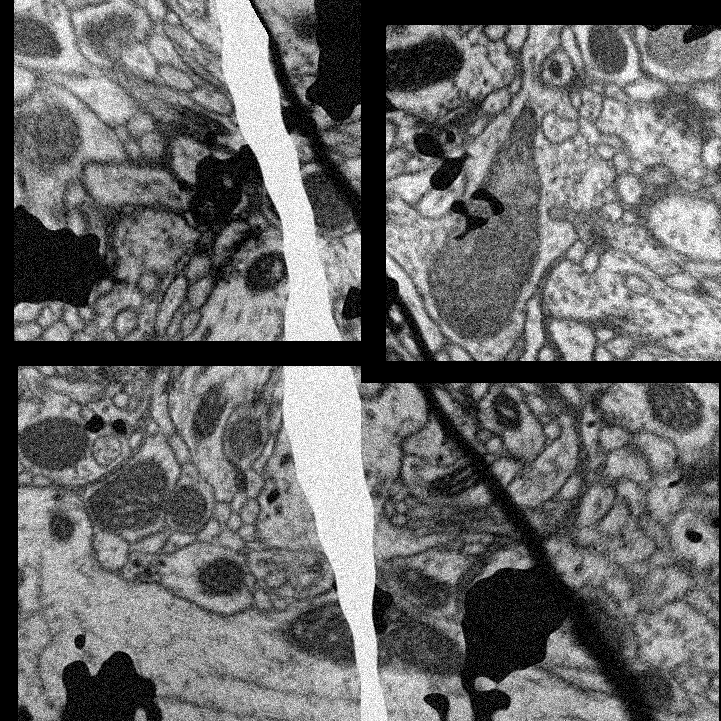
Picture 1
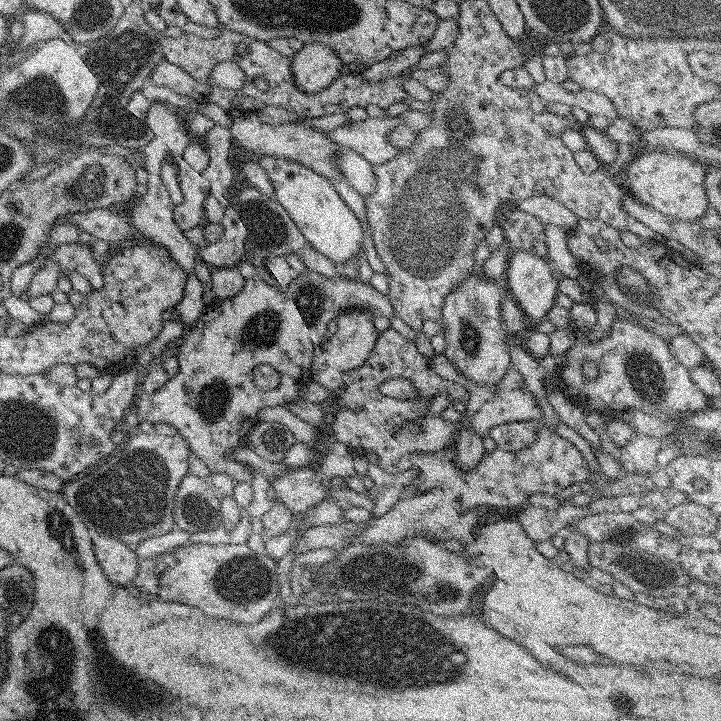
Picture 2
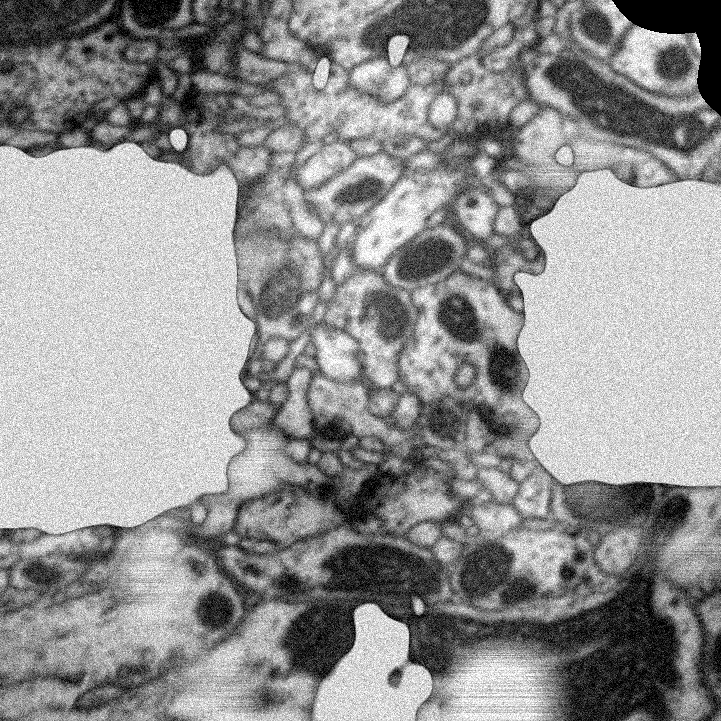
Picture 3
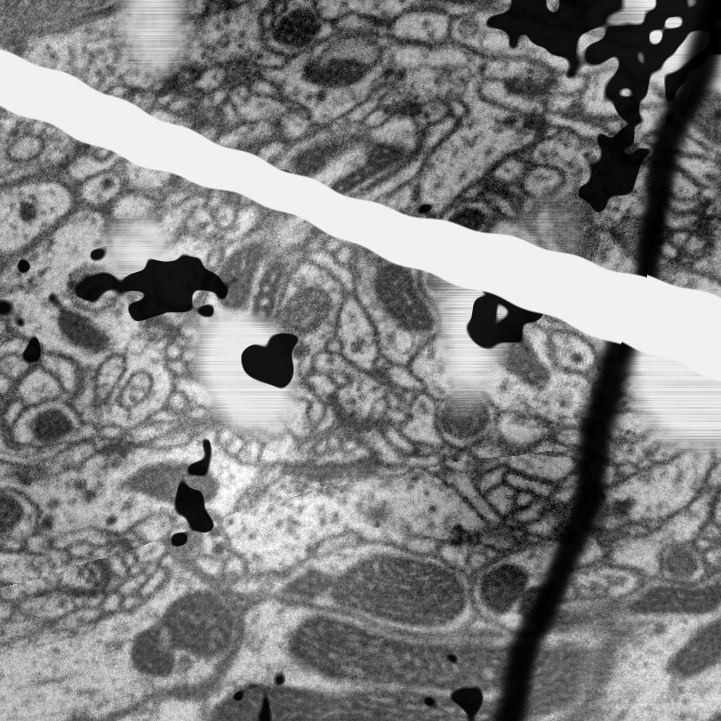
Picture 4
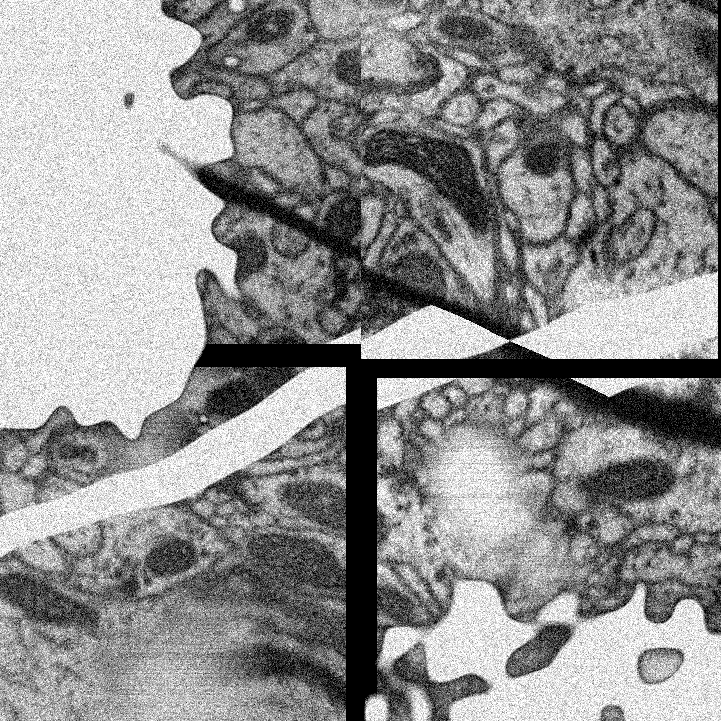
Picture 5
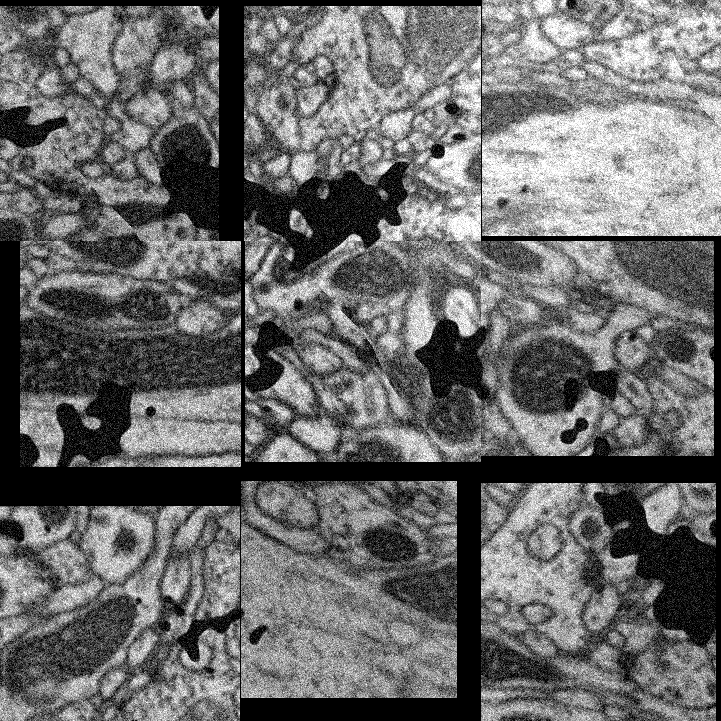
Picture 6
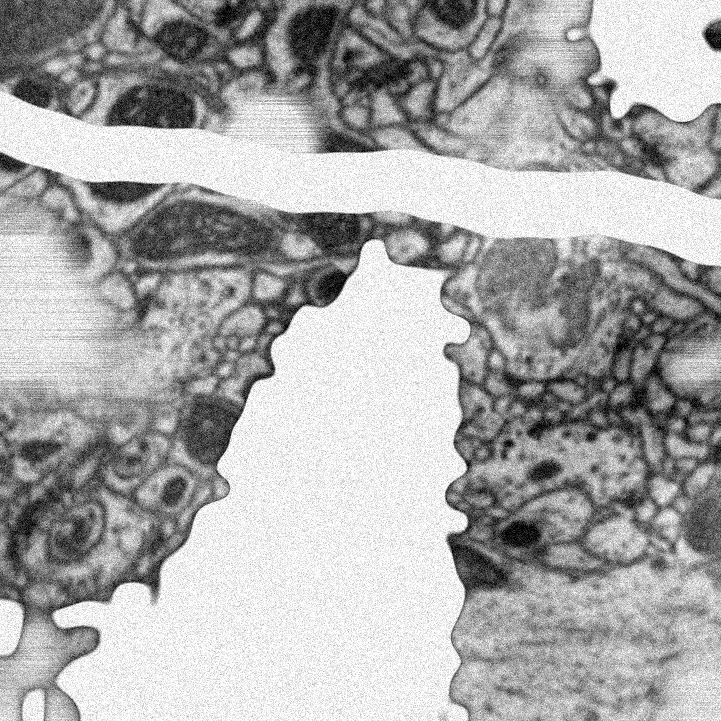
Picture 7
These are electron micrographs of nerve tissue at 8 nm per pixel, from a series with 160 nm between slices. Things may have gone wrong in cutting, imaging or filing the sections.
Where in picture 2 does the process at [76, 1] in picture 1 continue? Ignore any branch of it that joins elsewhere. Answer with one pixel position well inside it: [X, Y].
[87, 7]

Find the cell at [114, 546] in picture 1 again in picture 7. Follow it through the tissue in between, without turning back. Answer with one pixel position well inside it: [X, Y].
[620, 539]

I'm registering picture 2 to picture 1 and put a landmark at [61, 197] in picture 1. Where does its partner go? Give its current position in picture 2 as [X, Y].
[73, 233]

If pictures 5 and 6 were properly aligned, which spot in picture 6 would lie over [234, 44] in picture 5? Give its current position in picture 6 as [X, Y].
[234, 556]

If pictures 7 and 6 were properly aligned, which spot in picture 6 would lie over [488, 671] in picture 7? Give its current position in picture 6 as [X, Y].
[396, 684]

